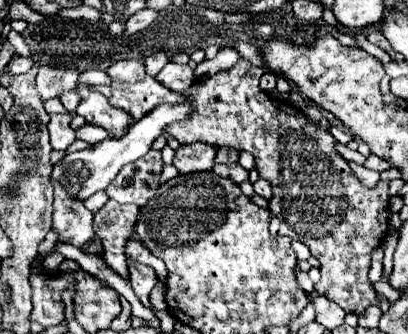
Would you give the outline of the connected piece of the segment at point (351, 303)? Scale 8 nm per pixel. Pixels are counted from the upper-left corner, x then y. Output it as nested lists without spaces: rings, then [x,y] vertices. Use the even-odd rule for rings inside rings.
[[[239,59],[229,71],[217,73],[205,81],[193,83],[185,93],[173,93],[165,89],[157,79],[149,77],[145,73],[145,65],[139,61],[115,61],[105,73],[111,77],[111,97],[109,103],[113,107],[125,109],[127,113],[133,115],[133,121],[139,121],[145,117],[153,107],[161,103],[177,103],[183,101],[185,97],[193,99],[193,115],[187,117],[183,123],[173,123],[165,131],[167,135],[175,137],[181,145],[189,143],[211,143],[217,147],[235,147],[249,151],[255,155],[255,167],[263,179],[267,179],[273,187],[273,197],[269,201],[269,211],[271,211],[271,233],[273,235],[287,235],[291,239],[297,239],[305,243],[311,249],[311,255],[321,263],[321,281],[315,285],[315,291],[321,295],[329,297],[335,301],[345,313],[357,313],[363,315],[367,307],[379,305],[377,291],[373,283],[369,281],[369,267],[371,267],[371,251],[381,245],[383,237],[389,231],[389,209],[387,199],[389,199],[389,183],[379,181],[375,189],[365,187],[355,173],[351,171],[349,163],[335,151],[337,141],[333,135],[315,123],[311,123],[297,107],[275,101],[269,93],[259,91],[259,67],[251,65],[247,59]]]

